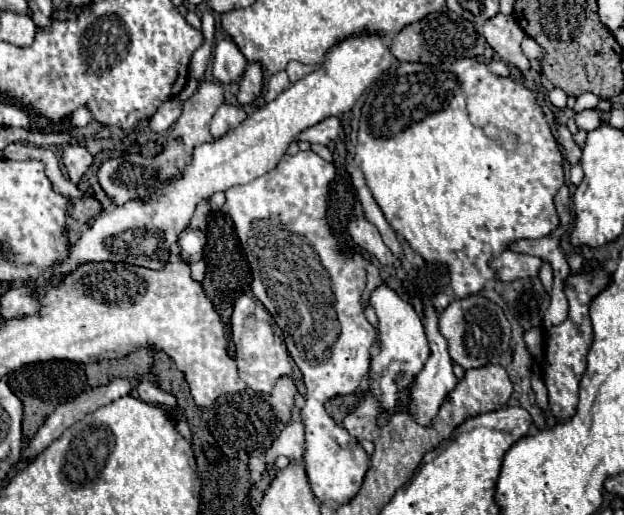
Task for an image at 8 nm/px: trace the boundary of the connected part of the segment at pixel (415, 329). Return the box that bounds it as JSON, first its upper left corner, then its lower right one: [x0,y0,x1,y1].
[368,285,430,411]

